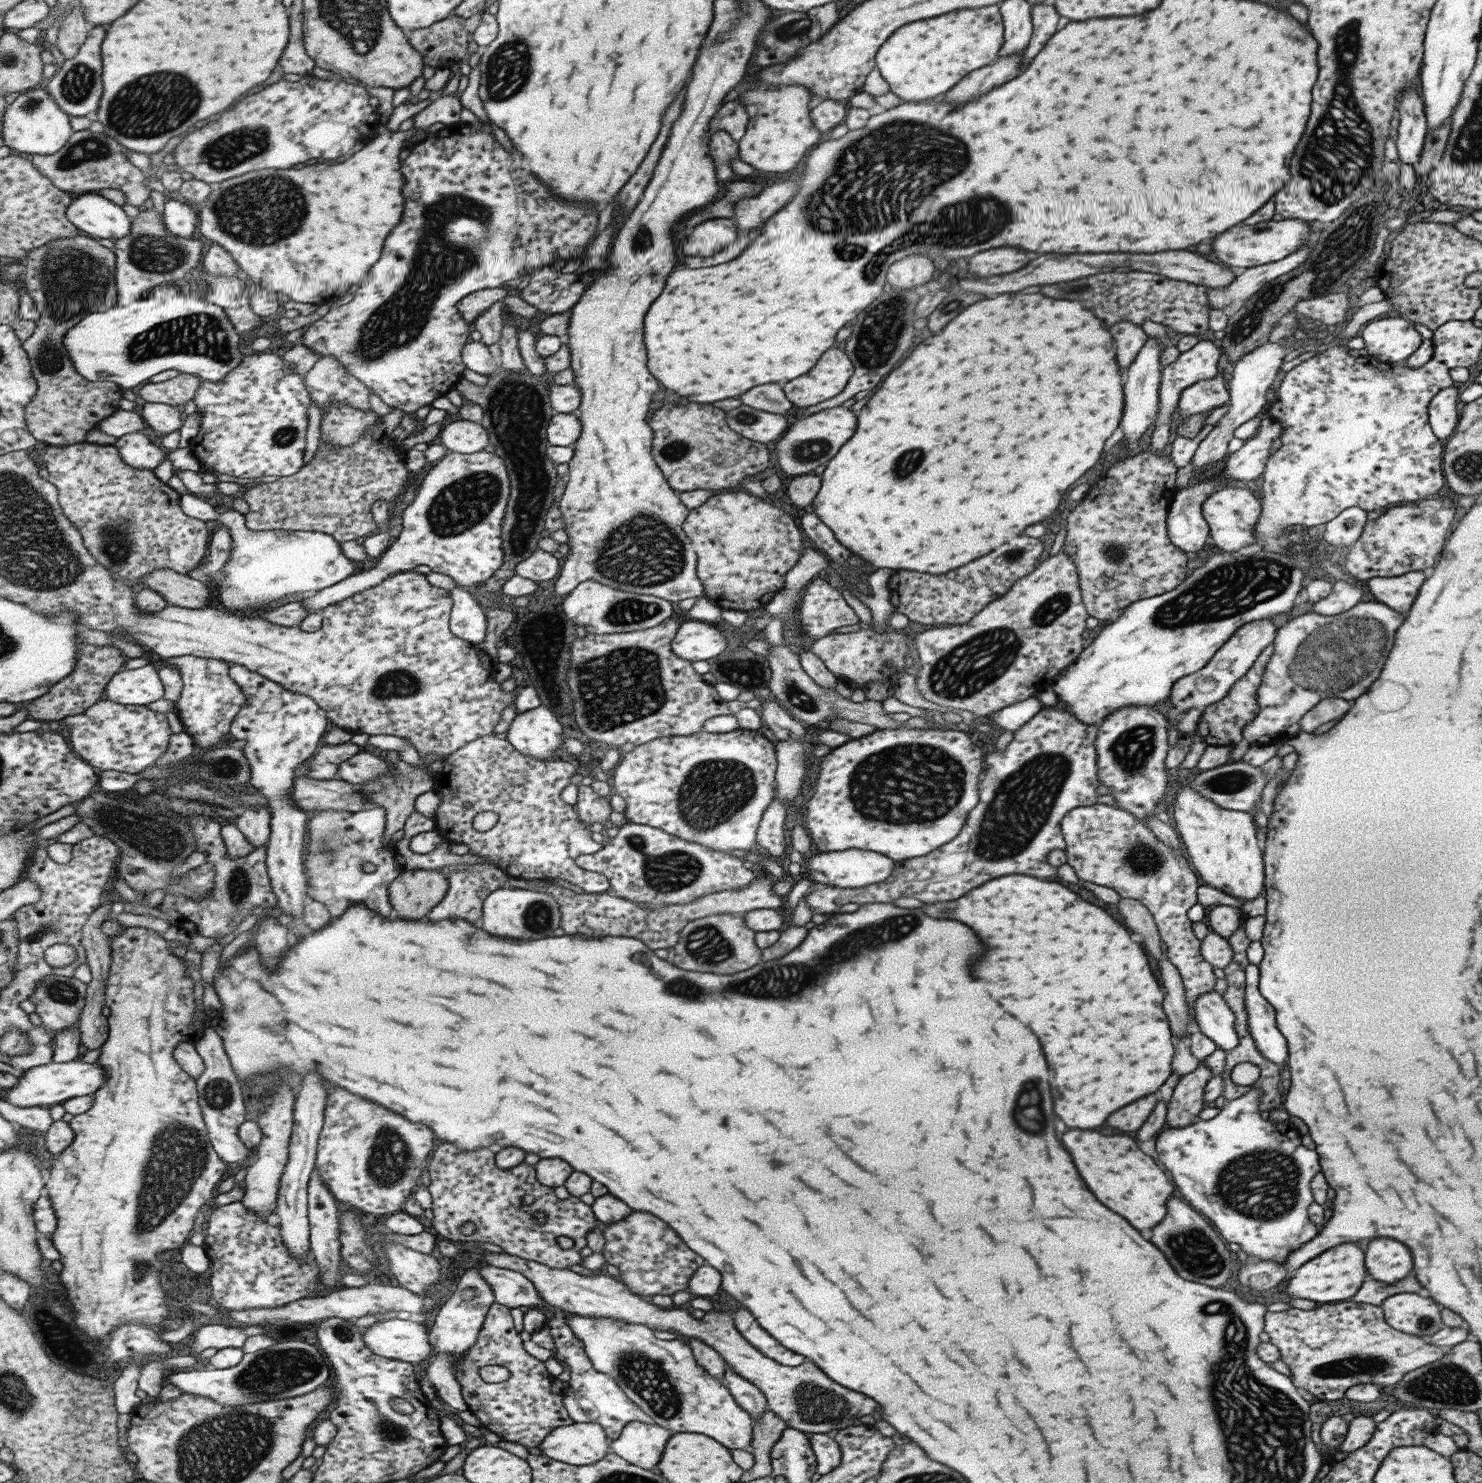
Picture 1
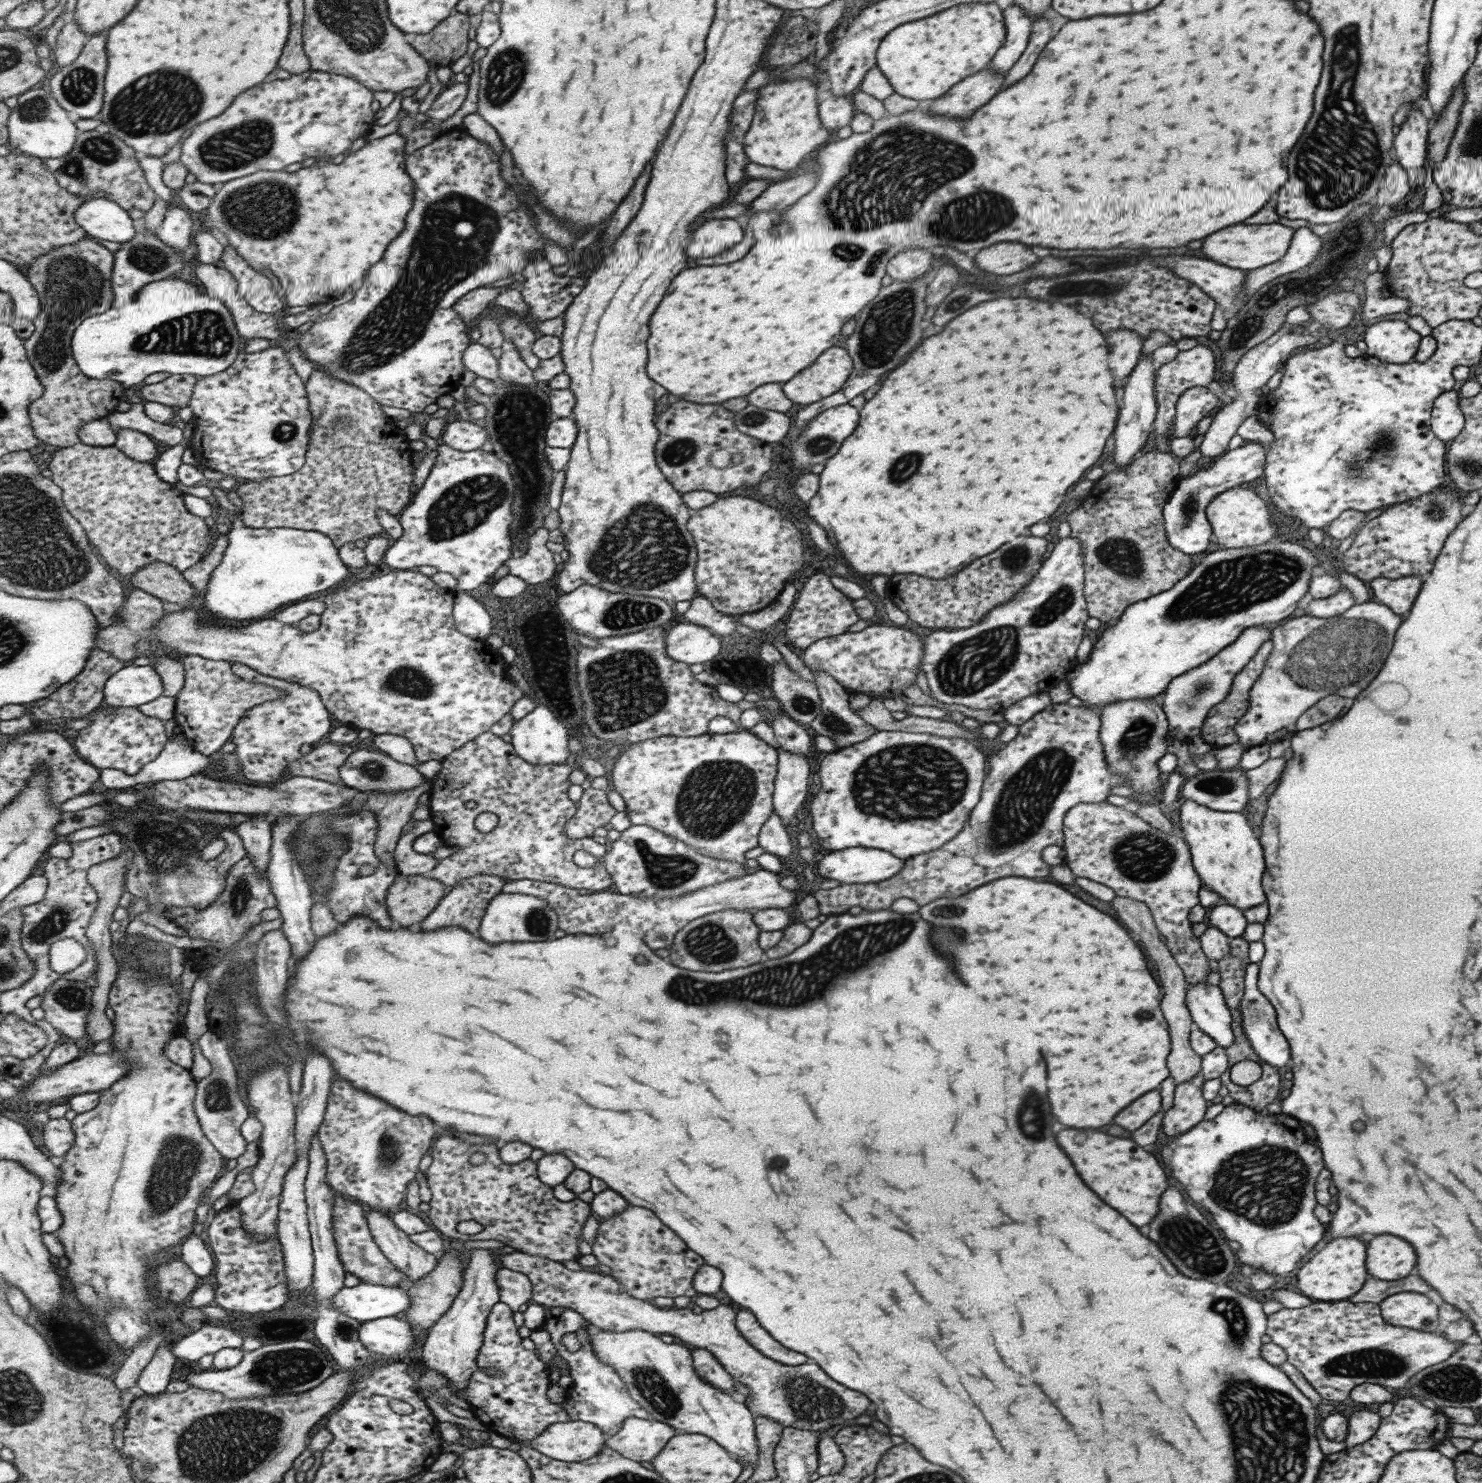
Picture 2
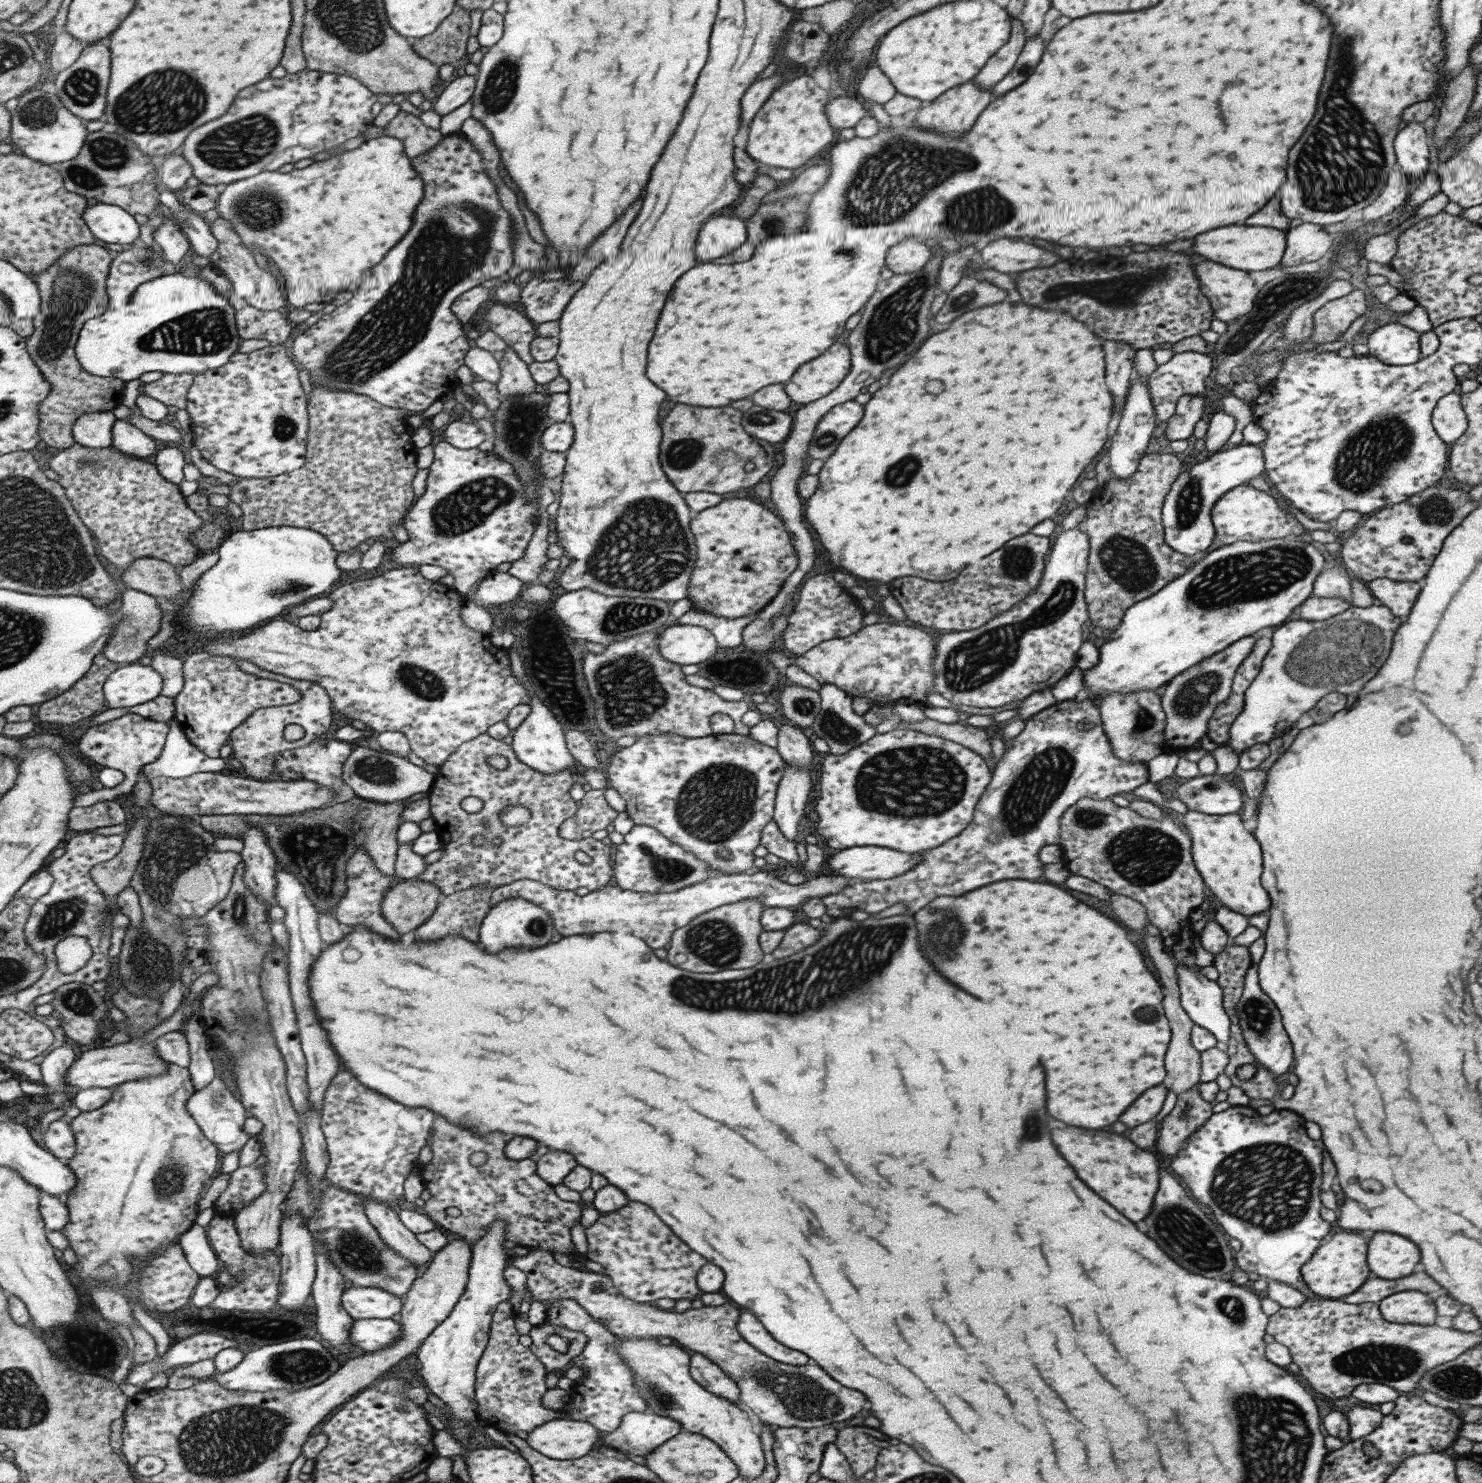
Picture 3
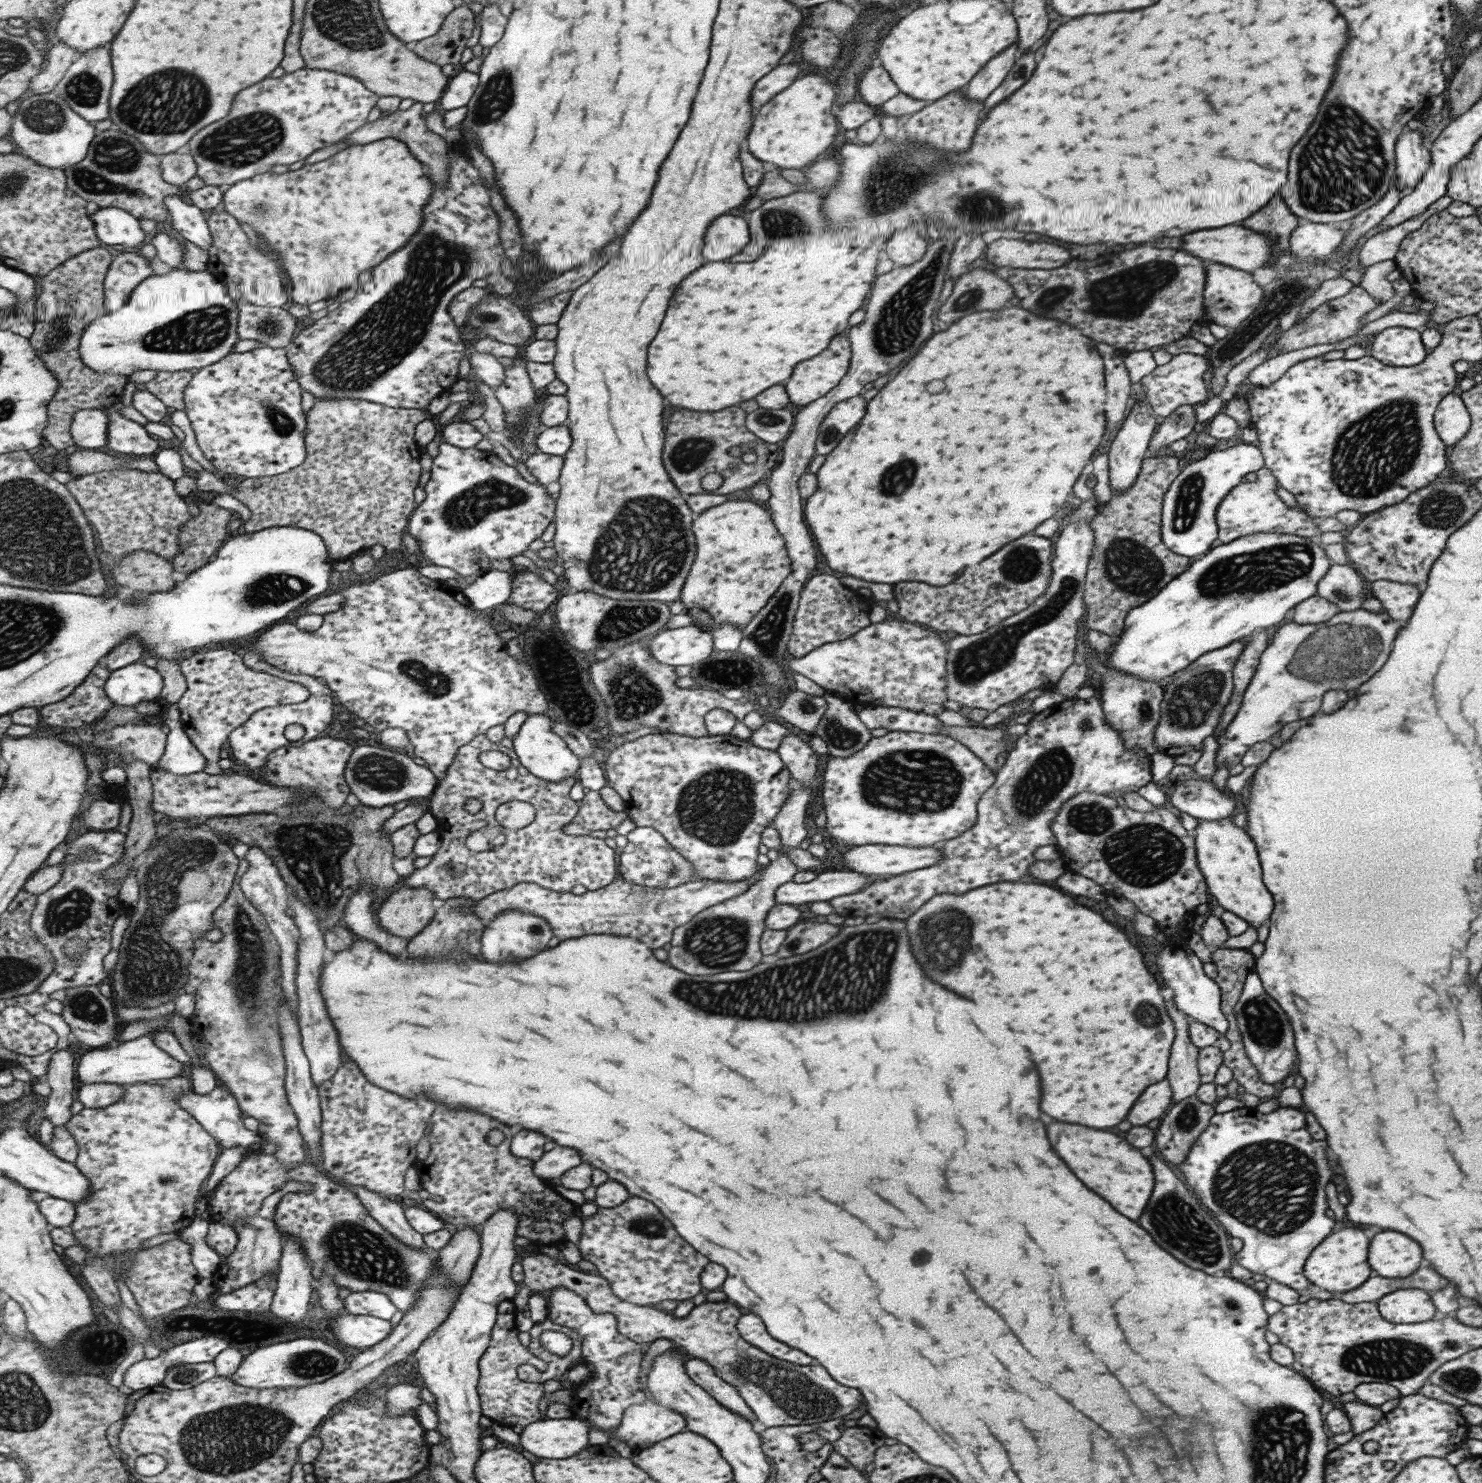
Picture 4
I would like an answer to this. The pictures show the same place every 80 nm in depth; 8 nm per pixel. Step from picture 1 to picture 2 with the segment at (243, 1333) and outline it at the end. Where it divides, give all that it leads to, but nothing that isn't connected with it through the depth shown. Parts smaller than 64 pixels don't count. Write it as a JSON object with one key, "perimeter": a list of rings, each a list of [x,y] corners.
{"perimeter":[[[205,1326],[193,1334],[172,1342],[172,1351],[184,1361],[199,1360],[203,1356],[214,1355],[223,1348],[241,1348],[243,1336],[231,1331],[231,1328]]]}

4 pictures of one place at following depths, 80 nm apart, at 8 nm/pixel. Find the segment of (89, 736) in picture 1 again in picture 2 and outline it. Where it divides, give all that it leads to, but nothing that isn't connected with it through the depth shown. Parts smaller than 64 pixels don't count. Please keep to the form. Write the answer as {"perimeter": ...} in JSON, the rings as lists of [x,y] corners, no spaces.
{"perimeter":[[[111,707],[89,716],[91,724],[78,731],[74,747],[80,755],[98,769],[116,768],[127,774],[137,774],[146,764],[153,762],[166,748],[169,742],[164,720],[145,716],[137,707]]]}

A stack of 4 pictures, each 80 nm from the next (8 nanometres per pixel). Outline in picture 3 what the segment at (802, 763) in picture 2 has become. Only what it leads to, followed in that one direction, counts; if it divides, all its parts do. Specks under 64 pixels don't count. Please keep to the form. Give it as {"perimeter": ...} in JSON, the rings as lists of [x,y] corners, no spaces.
{"perimeter":[[[793,765],[782,766],[782,775],[776,786],[772,821],[787,840],[793,841],[797,836],[797,825],[809,798],[809,790],[811,780],[805,769]]]}

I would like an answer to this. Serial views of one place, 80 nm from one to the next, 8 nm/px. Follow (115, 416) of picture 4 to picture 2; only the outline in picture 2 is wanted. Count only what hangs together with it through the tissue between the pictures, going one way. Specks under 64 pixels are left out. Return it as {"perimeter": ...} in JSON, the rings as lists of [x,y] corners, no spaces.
{"perimeter":[[[122,428],[117,431],[118,439],[114,444],[122,450],[129,458],[137,462],[148,462],[155,464],[159,455],[159,448],[153,442],[153,437],[149,438],[144,432],[131,428]]]}

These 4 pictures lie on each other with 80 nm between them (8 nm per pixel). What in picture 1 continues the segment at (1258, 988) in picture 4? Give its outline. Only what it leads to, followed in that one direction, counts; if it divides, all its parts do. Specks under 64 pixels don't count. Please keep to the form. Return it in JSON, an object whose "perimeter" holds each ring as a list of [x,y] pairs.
{"perimeter":[[[1248,964],[1244,968],[1243,1008],[1247,1014],[1247,1031],[1265,1060],[1283,1065],[1287,1061],[1286,1040],[1276,1028],[1273,1008],[1259,994],[1258,976],[1257,965]]]}

